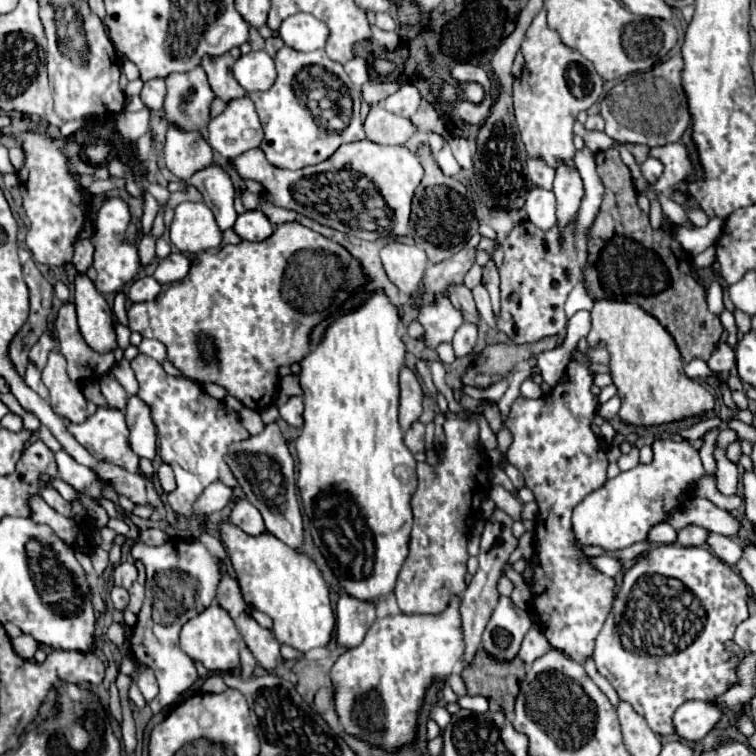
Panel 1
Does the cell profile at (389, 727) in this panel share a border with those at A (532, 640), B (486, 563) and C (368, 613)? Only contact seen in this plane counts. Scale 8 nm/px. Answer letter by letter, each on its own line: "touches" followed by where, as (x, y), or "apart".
A: apart
B: touches (461, 631)
C: touches (363, 638)

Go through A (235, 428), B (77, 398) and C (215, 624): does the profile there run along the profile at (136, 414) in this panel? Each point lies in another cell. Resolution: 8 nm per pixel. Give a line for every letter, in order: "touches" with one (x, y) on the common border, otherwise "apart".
A: touches (151, 419)
B: apart
C: apart

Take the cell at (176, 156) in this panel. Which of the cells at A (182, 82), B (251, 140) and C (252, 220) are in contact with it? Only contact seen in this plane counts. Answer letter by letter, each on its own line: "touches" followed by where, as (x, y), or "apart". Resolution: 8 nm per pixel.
A: touches (183, 128)
B: touches (210, 145)
C: apart

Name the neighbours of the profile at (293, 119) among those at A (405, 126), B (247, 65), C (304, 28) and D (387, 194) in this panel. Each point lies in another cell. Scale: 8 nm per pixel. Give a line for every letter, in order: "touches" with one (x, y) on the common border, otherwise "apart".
A: touches (363, 129)
B: touches (274, 81)
C: touches (301, 50)
D: touches (308, 165)

